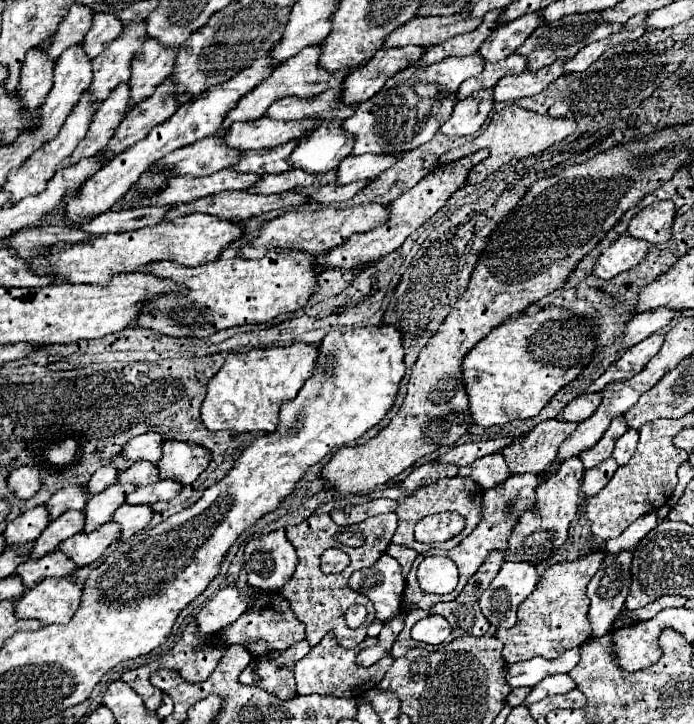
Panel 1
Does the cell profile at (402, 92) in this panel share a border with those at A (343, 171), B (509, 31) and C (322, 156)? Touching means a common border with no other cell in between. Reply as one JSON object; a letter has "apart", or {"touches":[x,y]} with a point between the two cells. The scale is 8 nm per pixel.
{"A":{"touches":[377,154]},"B":{"touches":[481,56]},"C":{"touches":[351,134]}}

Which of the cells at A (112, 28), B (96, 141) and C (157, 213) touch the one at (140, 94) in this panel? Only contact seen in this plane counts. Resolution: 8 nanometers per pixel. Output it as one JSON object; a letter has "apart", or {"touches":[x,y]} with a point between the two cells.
{"A":"apart","B":{"touches":[129,94]},"C":"apart"}

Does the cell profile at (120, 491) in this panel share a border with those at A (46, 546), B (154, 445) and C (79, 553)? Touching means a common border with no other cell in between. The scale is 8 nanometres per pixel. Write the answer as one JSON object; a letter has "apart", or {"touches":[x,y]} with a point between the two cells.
{"A":{"touches":[83,520]},"B":"apart","C":{"touches":[97,527]}}

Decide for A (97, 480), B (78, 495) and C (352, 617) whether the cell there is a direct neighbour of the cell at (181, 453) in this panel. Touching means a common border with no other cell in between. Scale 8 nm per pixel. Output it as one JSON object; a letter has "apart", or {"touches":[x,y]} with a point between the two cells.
{"A":"apart","B":"apart","C":"apart"}

